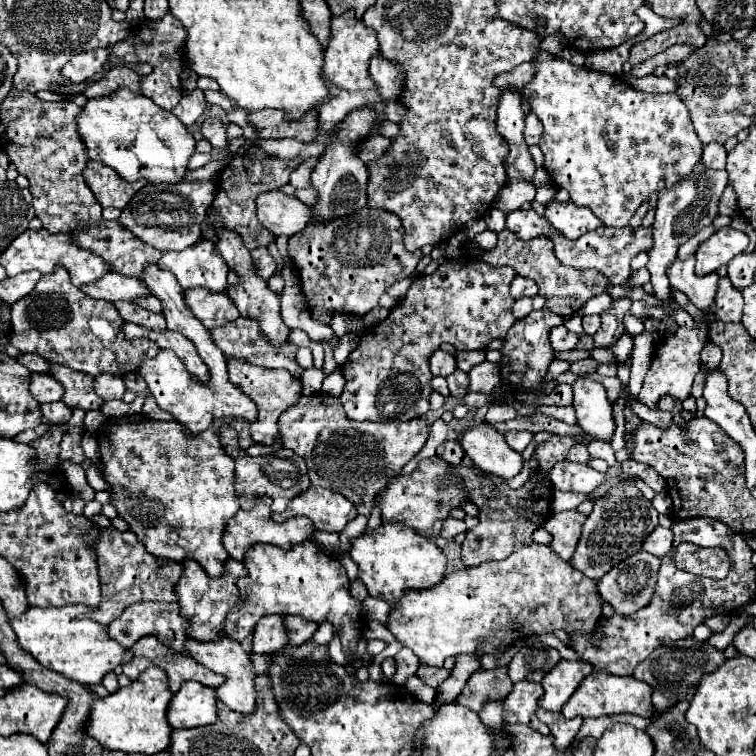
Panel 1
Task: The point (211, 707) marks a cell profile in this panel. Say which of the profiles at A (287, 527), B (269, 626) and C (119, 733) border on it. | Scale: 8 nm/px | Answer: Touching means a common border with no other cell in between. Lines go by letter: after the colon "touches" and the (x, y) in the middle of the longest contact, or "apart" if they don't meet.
A: apart
B: apart
C: touches (167, 712)

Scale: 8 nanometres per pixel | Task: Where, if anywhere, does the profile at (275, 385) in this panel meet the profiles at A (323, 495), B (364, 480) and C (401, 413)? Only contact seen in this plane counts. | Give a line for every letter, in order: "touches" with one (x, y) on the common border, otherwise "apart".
A: apart
B: touches (280, 416)
C: apart

